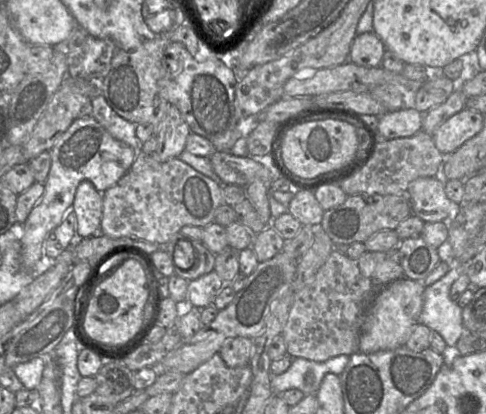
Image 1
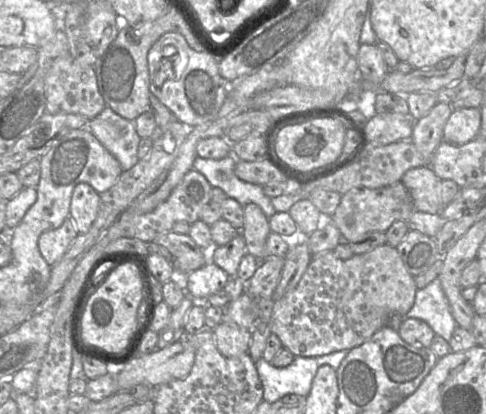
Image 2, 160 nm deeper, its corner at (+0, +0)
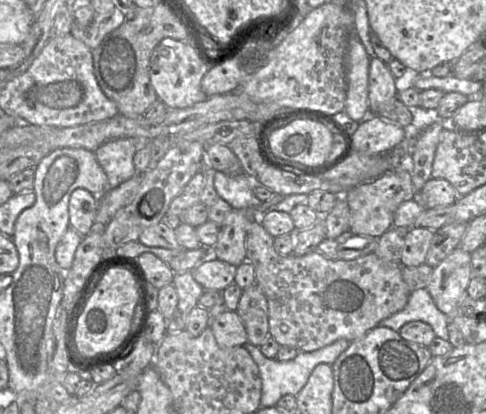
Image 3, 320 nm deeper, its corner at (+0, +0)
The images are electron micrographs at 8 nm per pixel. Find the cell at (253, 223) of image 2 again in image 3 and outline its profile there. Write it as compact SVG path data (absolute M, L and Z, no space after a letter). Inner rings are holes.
M259 219L250 223L246 236L246 261L253 265L255 284L267 299L269 335L280 346L312 352L339 339L353 342L377 327L382 320L401 311L408 302L411 292L403 280L400 263L384 262L374 252L354 260L330 260L317 250L303 256L282 256L275 250L273 242L274 238Z

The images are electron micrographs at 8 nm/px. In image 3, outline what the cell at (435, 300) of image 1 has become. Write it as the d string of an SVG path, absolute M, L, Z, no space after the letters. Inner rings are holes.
M426 288L412 291L406 306L382 320L378 326L388 327L398 332L404 324L411 321L423 321L429 324L437 337L449 341L447 326L450 319L438 309Z

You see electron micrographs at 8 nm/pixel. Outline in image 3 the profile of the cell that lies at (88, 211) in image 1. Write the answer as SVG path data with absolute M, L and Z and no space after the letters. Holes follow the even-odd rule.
M75 189L69 200L69 225L81 236L87 235L95 222L99 197L86 189Z

